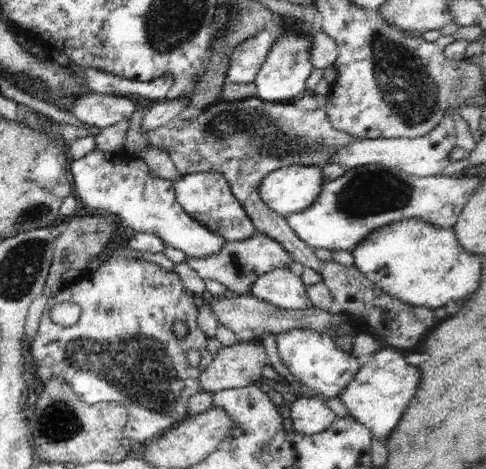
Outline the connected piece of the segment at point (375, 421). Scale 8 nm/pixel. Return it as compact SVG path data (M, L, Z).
M381 345L381 348L373 353L373 359L361 365L353 381L345 385L339 393L339 399L345 404L349 415L366 425L375 439L385 441L391 435L417 391L420 371L417 366L405 361L405 355L406 353L397 353Z

